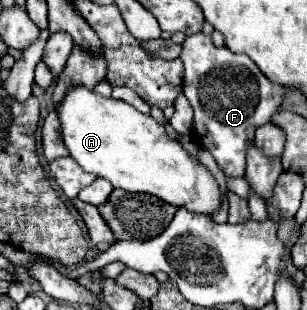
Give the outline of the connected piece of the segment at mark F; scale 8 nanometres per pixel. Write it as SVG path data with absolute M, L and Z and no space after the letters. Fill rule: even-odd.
M203 32L187 36L179 58L185 64L183 94L195 110L195 142L213 154L227 176L243 176L247 144L253 140L257 126L271 122L271 116L281 108L289 88L267 80L249 56L233 54L229 48L217 48L211 36Z

